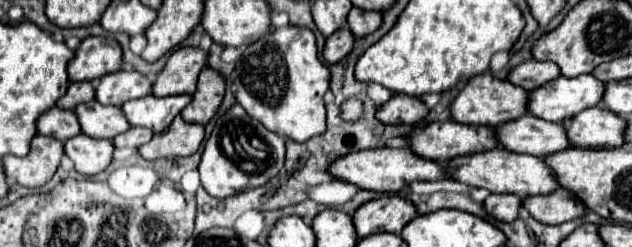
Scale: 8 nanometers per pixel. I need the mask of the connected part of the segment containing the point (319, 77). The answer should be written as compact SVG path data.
M286 25L244 47L242 57L236 61L234 85L236 101L268 131L290 137L298 143L326 131L326 109L322 97L330 85L330 71L318 59L316 39L310 29Z

